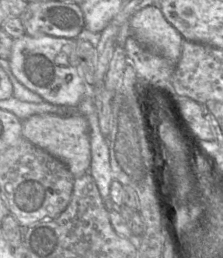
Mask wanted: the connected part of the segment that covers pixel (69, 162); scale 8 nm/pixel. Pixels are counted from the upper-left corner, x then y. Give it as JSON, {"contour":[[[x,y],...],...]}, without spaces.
{"contour":[[[52,113],[35,114],[22,120],[22,137],[62,161],[74,178],[89,173],[91,149],[89,124],[82,115],[61,117]]]}

